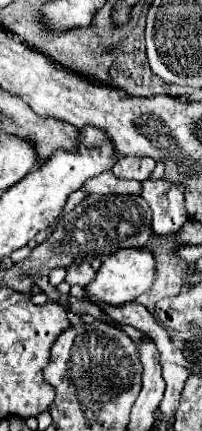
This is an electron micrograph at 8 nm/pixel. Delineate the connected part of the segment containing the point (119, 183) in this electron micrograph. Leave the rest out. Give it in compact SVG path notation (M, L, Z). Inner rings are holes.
M101 173L99 177L95 177L95 181L87 181L83 189L99 195L141 195L139 181L117 179L113 173Z

